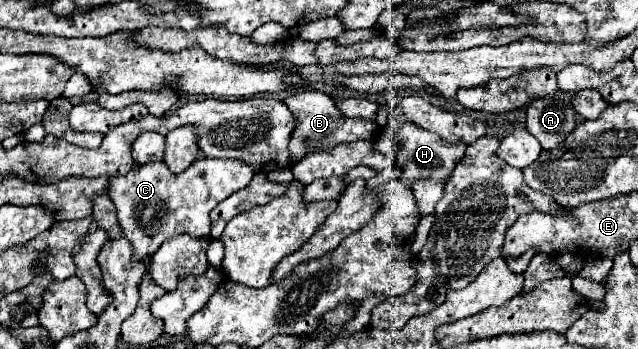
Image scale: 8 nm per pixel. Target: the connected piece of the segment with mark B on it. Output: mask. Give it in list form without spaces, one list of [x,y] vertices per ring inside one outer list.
[[[304,90],[304,92],[296,92],[288,98],[284,98],[284,104],[290,108],[292,116],[296,118],[296,128],[292,132],[292,140],[290,140],[290,154],[292,154],[292,164],[296,164],[298,160],[302,160],[306,154],[312,152],[324,152],[330,150],[332,146],[338,146],[340,142],[354,142],[354,140],[372,140],[378,132],[376,124],[370,120],[360,120],[360,118],[348,118],[344,114],[340,114],[340,110],[336,108],[336,100],[330,94],[324,92],[312,92],[312,90]]]

